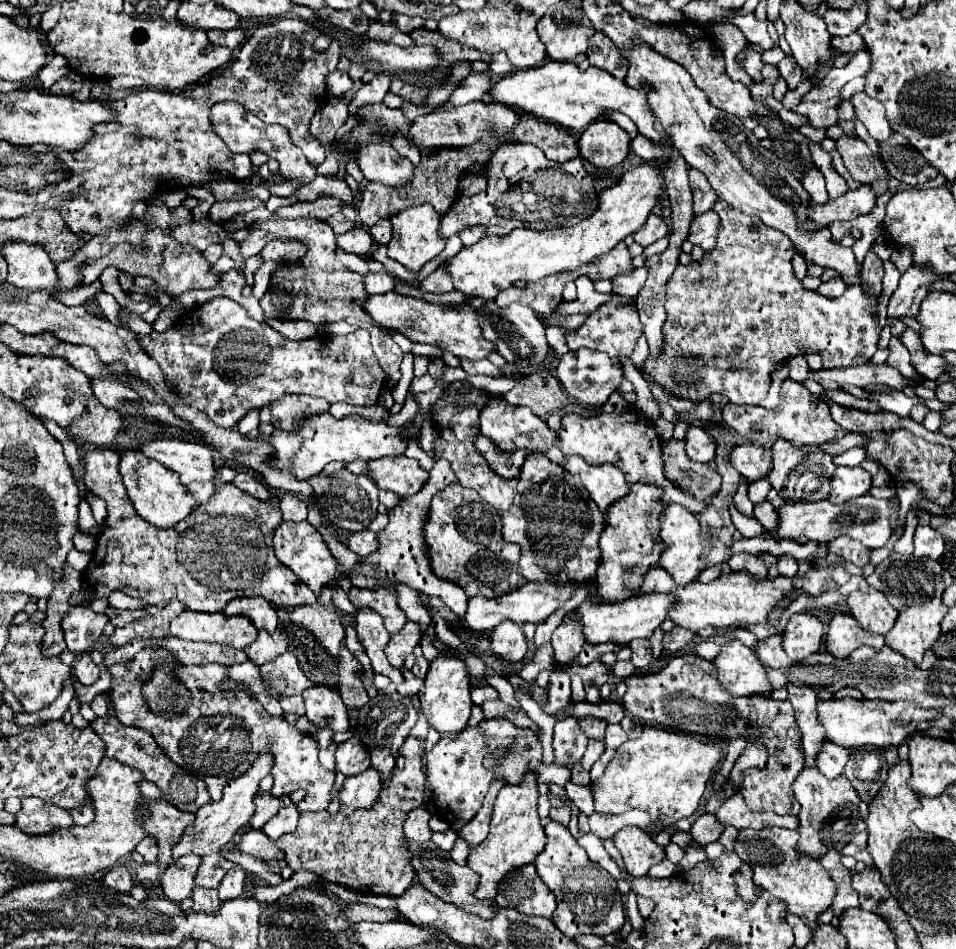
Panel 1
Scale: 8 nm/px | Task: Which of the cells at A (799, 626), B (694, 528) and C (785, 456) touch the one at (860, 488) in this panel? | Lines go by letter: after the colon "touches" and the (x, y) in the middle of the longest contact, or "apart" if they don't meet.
A: apart
B: apart
C: touches (830, 482)

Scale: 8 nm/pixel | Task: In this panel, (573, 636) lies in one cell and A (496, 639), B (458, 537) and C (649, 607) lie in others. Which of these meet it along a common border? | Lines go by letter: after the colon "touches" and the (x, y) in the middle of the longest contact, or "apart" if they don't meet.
A: apart
B: apart
C: touches (581, 633)

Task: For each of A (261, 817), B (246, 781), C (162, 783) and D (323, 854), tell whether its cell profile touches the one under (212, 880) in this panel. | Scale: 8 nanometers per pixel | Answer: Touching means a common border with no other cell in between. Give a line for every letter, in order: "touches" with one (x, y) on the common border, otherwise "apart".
A: apart
B: touches (210, 853)
C: apart
D: apart

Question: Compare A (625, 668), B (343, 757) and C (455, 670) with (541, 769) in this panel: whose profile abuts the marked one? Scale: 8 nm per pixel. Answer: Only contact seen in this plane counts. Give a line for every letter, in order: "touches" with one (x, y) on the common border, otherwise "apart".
A: apart
B: apart
C: touches (455, 734)

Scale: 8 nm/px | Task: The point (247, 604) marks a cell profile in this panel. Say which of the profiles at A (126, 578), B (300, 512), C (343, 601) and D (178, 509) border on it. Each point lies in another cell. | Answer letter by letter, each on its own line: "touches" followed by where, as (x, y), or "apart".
A: touches (251, 596)
B: apart
C: apart
D: apart

